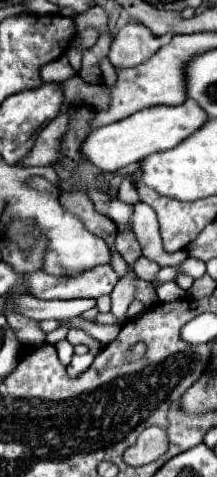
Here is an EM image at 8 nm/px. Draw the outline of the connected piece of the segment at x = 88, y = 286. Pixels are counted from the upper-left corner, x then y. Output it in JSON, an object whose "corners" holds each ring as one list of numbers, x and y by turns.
{"corners":[[104,264,90,270,78,272,74,276,52,276,44,272,34,272,28,278,32,296,42,300,66,300,66,298,100,298,110,294,116,286,116,272]]}

